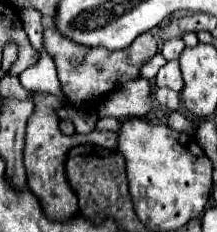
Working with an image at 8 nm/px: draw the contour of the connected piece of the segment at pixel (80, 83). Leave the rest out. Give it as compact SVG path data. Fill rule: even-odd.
M55 28L45 30L43 44L45 44L45 50L53 56L55 64L57 64L57 74L59 74L59 82L63 86L63 92L67 96L67 104L75 106L75 108L85 108L87 104L93 104L103 94L115 90L117 82L121 86L121 84L137 78L141 64L145 64L149 58L153 58L159 50L151 32L141 34L141 38L135 38L135 42L129 48L117 50L117 52L109 52L105 48L79 46L75 42L69 42Z

